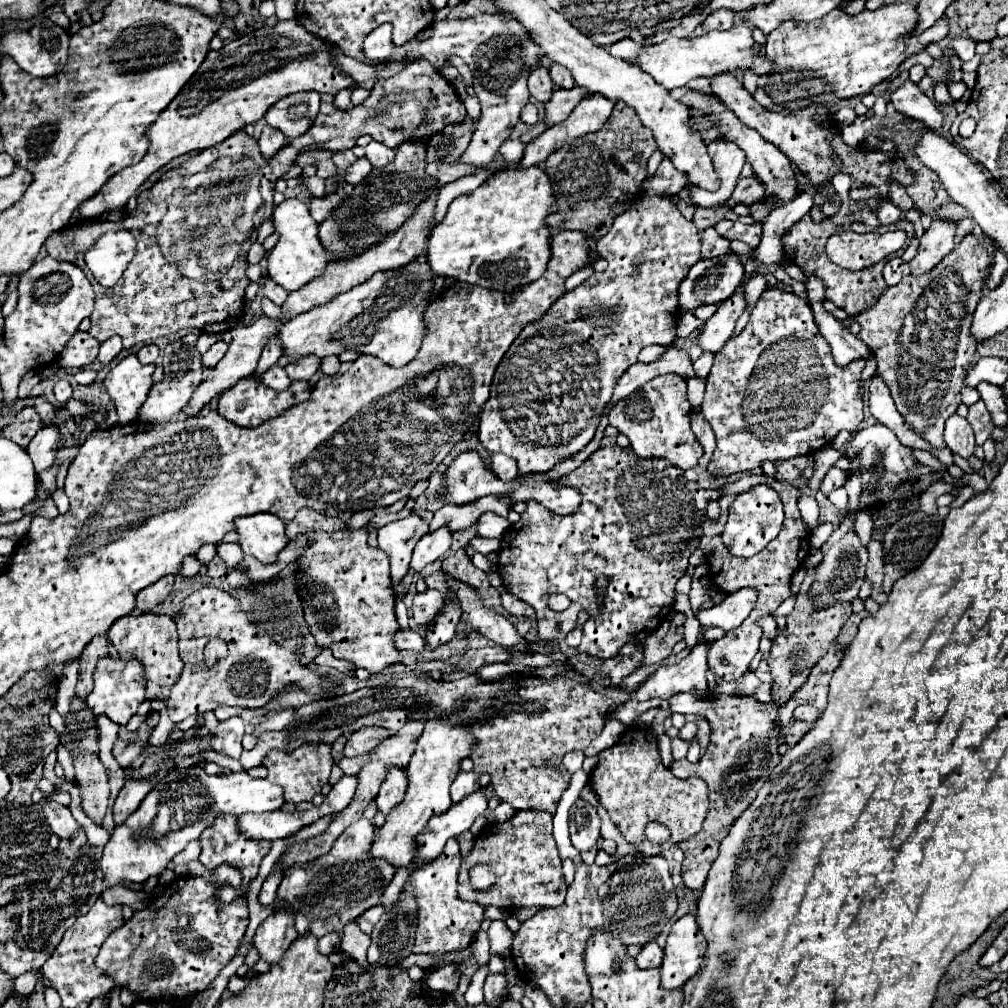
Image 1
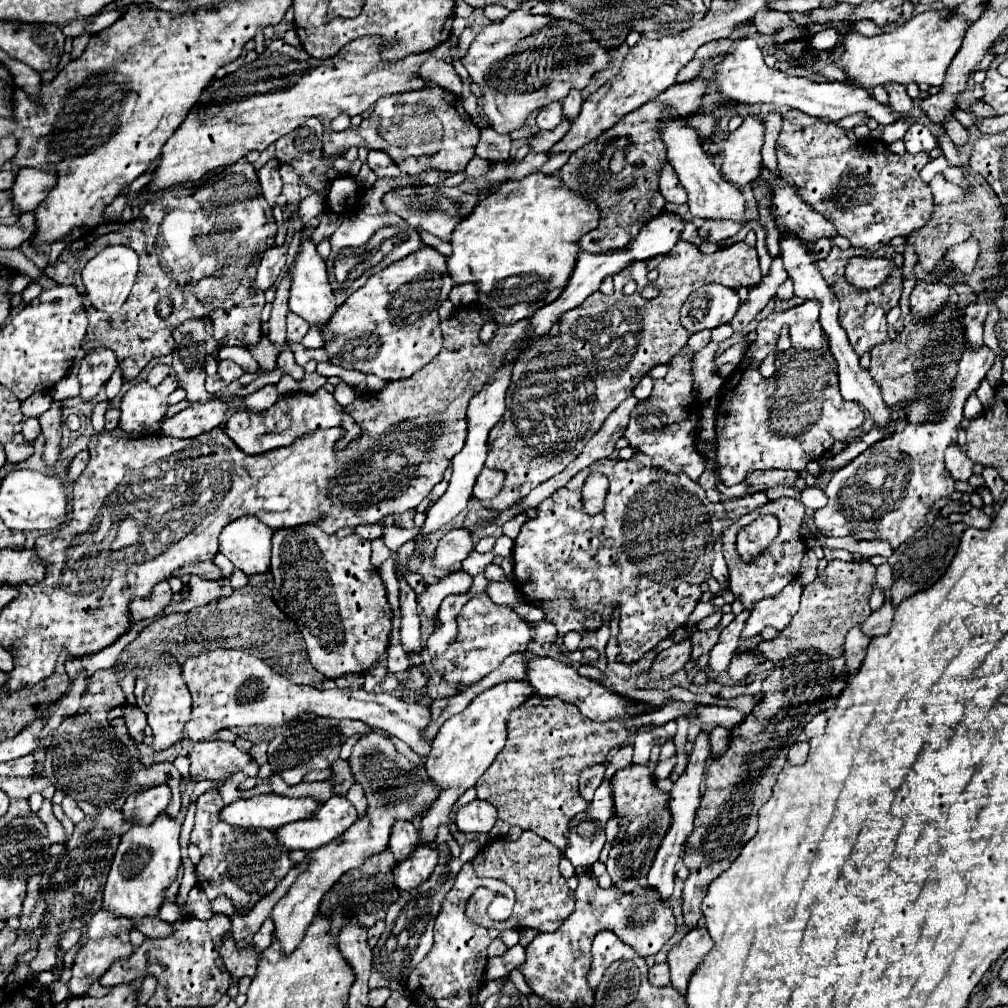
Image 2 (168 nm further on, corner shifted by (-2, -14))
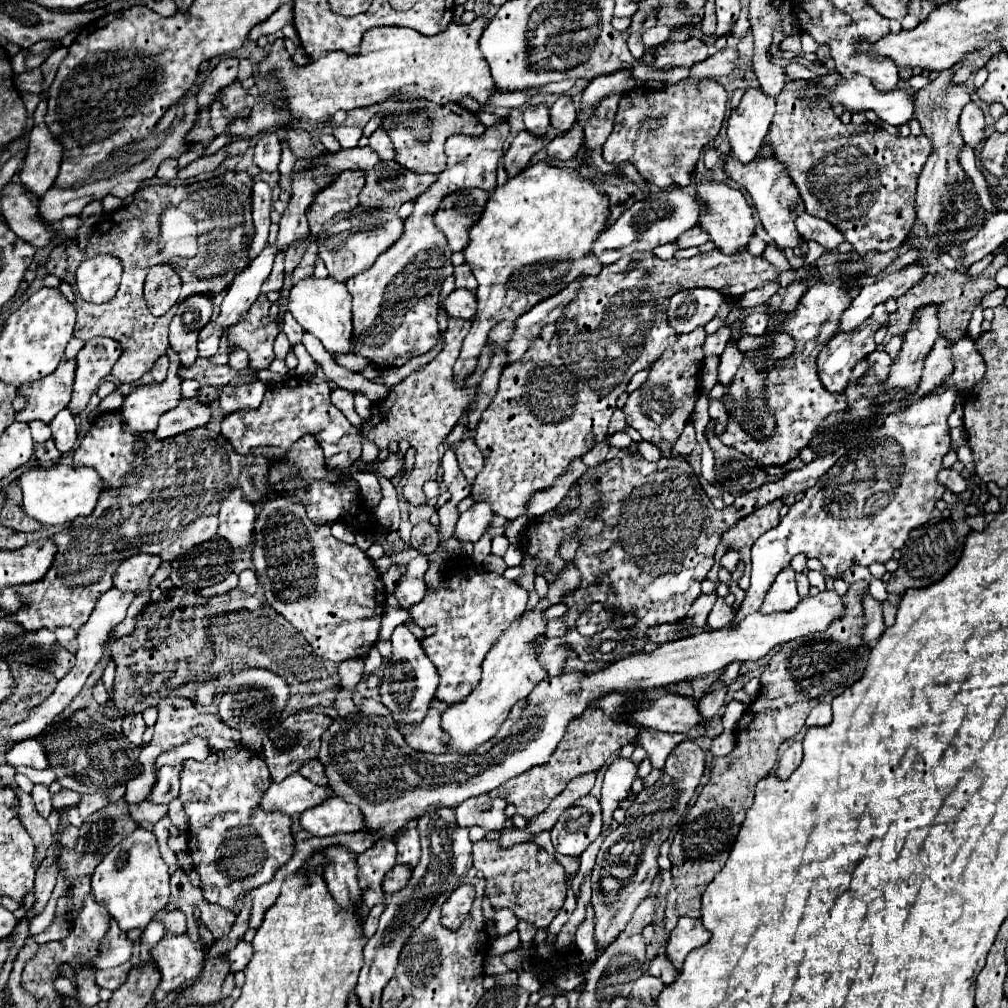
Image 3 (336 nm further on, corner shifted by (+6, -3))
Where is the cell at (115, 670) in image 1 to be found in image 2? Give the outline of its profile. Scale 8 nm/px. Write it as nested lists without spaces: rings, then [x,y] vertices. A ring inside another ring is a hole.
[[[125,706],[125,720],[127,720],[129,736],[131,736],[135,742],[143,742],[143,738],[145,738],[143,730],[145,730],[145,726],[147,726],[145,714],[143,714],[139,708]]]

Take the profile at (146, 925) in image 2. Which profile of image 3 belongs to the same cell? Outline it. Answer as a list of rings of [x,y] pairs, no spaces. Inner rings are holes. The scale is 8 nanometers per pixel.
[[[161,909],[161,911],[155,913],[153,921],[163,923],[165,929],[167,929],[169,933],[175,933],[175,935],[179,935],[179,933],[183,933],[183,931],[187,929],[187,927],[185,927],[185,915],[183,915],[179,909],[173,909],[173,911]]]

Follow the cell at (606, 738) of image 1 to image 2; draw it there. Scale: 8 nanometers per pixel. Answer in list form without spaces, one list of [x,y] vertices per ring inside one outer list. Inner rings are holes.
[[[599,764],[599,766],[591,766],[591,768],[583,770],[583,774],[581,774],[581,778],[579,778],[579,792],[581,792],[581,796],[583,796],[587,802],[593,800],[593,792],[595,792],[597,786],[603,782],[605,768],[607,768],[607,764]]]

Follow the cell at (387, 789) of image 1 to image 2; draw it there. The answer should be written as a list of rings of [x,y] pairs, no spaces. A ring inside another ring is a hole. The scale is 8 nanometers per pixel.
[[[395,822],[393,832],[391,832],[391,840],[389,840],[389,850],[395,854],[397,860],[409,858],[411,850],[415,850],[415,846],[419,846],[419,832],[415,830],[415,826],[411,822]]]

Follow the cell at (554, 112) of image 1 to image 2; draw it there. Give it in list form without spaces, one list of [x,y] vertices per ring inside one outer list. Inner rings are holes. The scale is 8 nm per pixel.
[[[563,118],[563,122],[553,130],[553,132],[535,132],[531,138],[529,138],[529,146],[531,150],[551,150],[569,130],[571,122]]]

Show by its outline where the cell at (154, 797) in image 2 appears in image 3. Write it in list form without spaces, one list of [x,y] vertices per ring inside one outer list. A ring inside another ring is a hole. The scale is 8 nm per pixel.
[[[161,767],[157,771],[157,781],[147,797],[149,803],[171,803],[179,795],[179,767]]]

